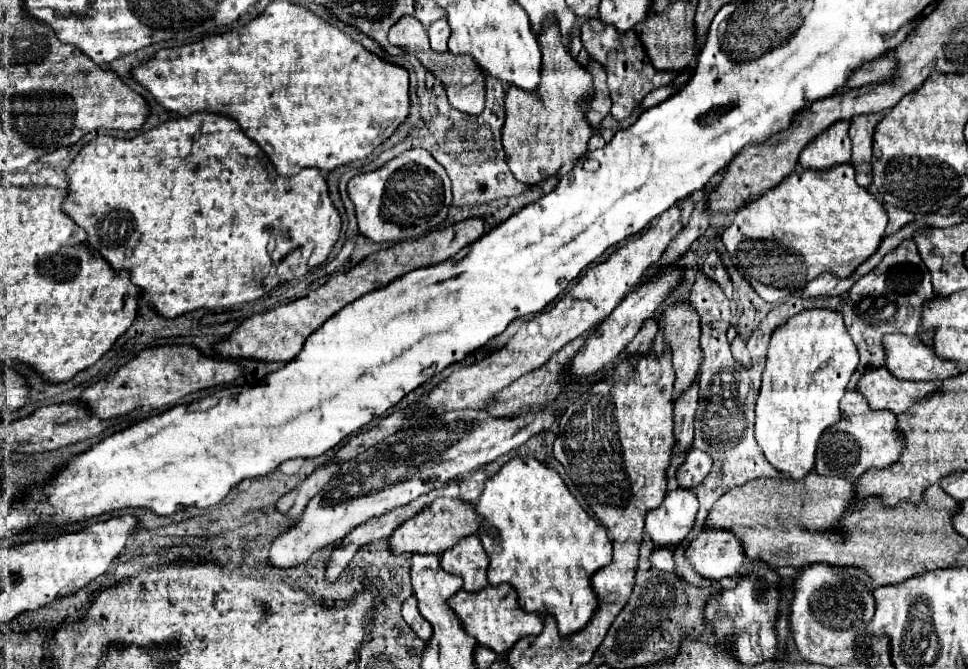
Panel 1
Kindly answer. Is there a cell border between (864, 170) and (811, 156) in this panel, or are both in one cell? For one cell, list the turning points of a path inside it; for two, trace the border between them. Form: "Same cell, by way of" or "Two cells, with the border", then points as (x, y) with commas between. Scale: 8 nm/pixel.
Two cells, with the border (850, 122), (849, 136), (852, 144), (852, 158), (850, 163)

